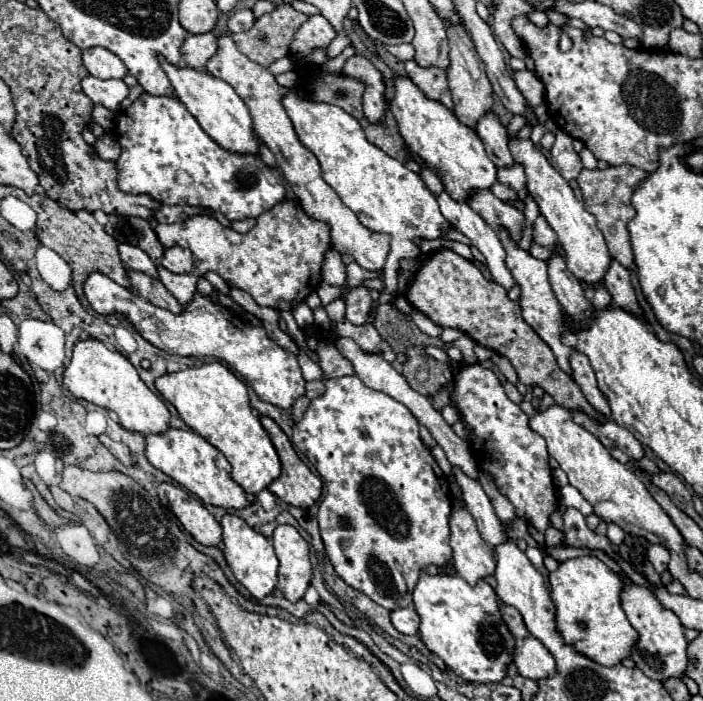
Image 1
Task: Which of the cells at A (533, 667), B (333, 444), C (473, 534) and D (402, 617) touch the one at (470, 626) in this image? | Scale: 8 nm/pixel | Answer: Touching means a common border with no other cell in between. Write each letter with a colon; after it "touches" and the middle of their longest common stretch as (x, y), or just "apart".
A: touches (513, 651)
B: touches (415, 585)
C: touches (467, 581)
D: touches (419, 619)

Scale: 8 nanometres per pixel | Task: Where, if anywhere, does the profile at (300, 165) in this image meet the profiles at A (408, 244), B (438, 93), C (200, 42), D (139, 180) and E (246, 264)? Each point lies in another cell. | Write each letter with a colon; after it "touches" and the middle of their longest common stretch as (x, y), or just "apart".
A: touches (329, 184)
B: apart
C: touches (215, 51)
D: touches (282, 176)
E: touches (316, 219)

